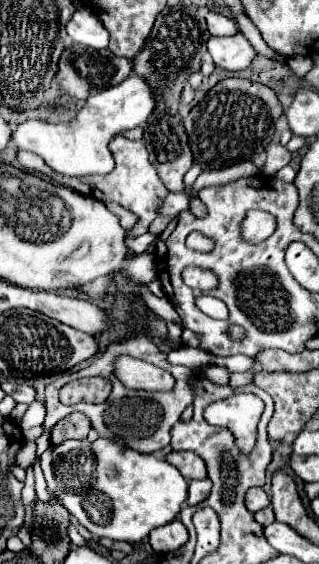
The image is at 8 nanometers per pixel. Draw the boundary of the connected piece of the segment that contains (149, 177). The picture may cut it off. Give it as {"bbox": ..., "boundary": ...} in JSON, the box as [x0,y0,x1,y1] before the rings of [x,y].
{"bbox":[17,135,169,237],"boundary":[[[115,135],[115,139],[111,139],[109,145],[111,145],[113,159],[115,159],[115,169],[111,173],[107,173],[107,175],[65,177],[65,175],[59,175],[59,173],[51,171],[51,167],[47,167],[47,163],[43,163],[43,159],[39,159],[37,155],[27,153],[27,151],[19,151],[17,153],[17,161],[19,161],[19,167],[21,169],[41,171],[47,177],[51,177],[53,181],[57,181],[59,185],[71,187],[73,191],[79,191],[83,195],[93,195],[99,201],[115,201],[115,203],[121,203],[123,207],[131,209],[139,217],[139,221],[129,231],[129,237],[139,237],[143,233],[147,233],[149,231],[149,225],[153,223],[153,219],[159,217],[159,207],[165,201],[165,197],[169,195],[169,191],[161,183],[161,179],[157,177],[155,167],[149,163],[147,149],[145,149],[145,143],[143,141],[131,141],[131,139],[125,139],[123,135]]]}

